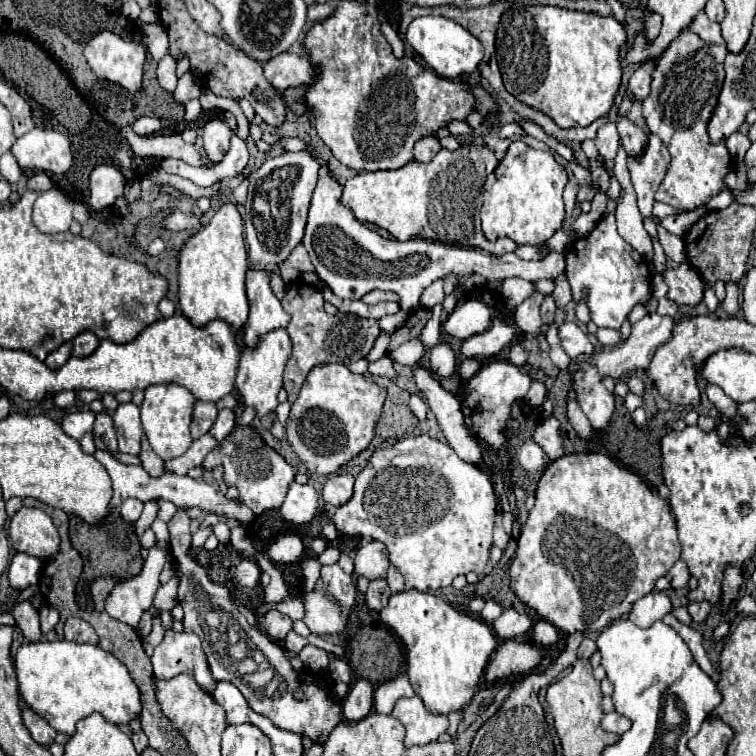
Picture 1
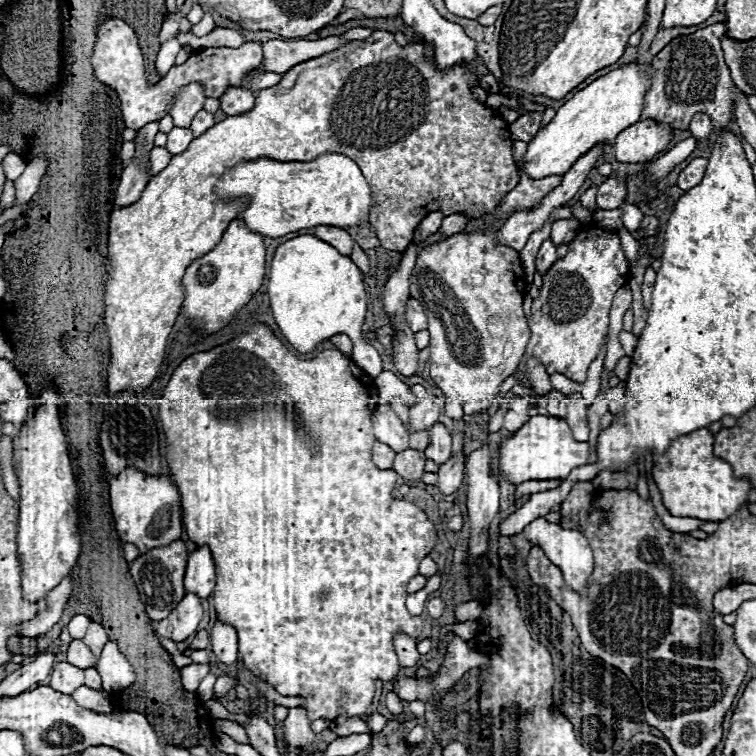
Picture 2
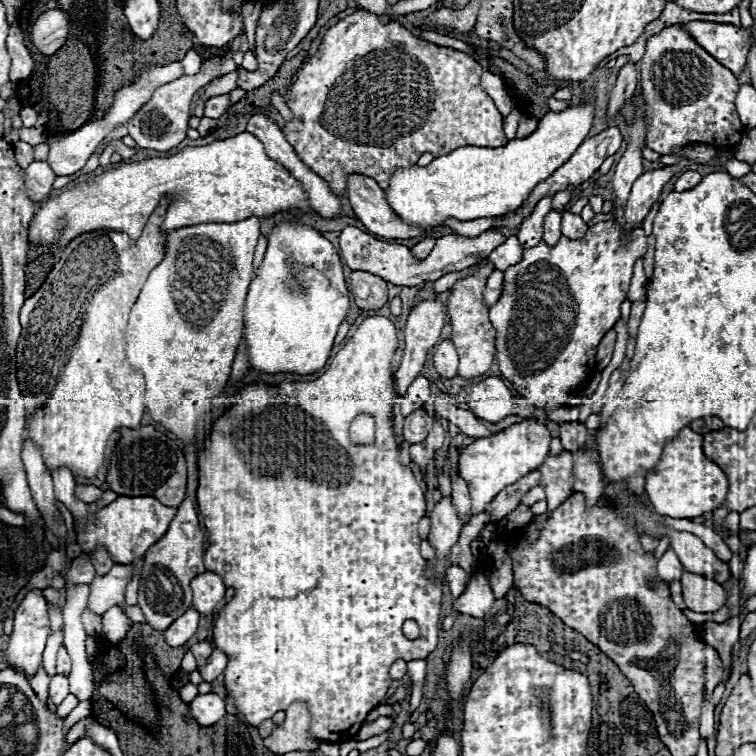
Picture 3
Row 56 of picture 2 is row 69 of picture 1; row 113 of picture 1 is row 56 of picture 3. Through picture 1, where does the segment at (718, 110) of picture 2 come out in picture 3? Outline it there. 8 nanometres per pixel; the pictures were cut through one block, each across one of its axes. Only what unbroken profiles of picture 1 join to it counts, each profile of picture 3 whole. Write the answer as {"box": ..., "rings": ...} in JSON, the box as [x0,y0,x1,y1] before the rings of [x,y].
{"box":[640,24,744,154],"rings":[[[680,24],[668,26],[648,38],[640,84],[648,102],[648,148],[666,154],[674,146],[702,142],[730,150],[740,142],[744,126],[734,106],[740,88],[736,76],[700,48]]]}

